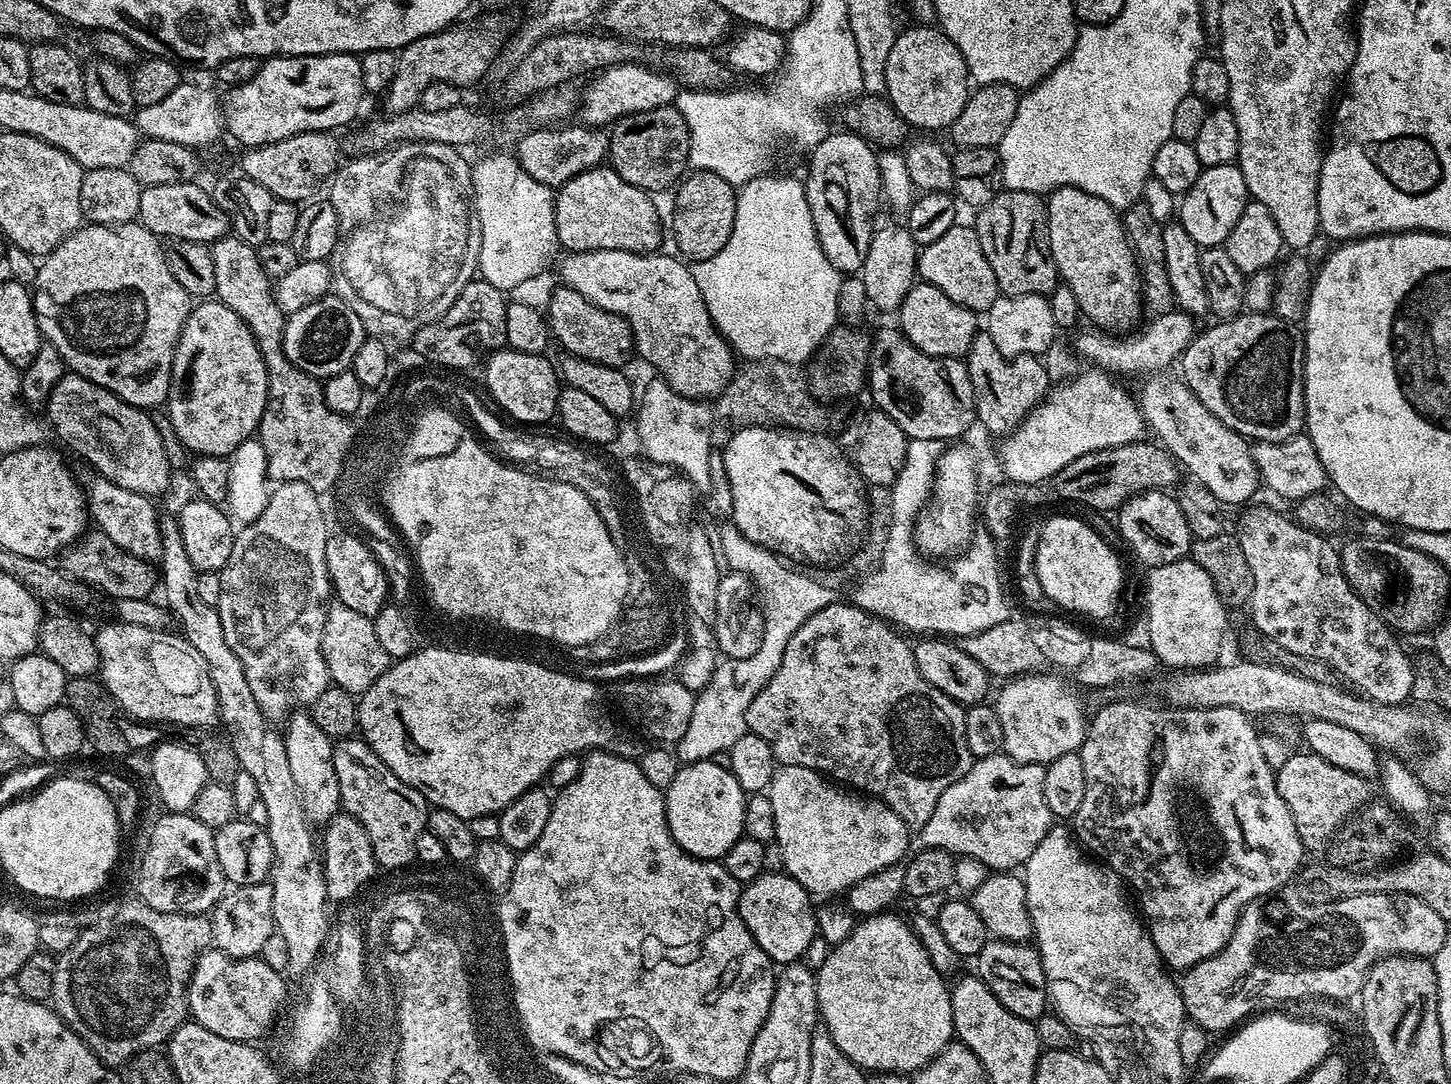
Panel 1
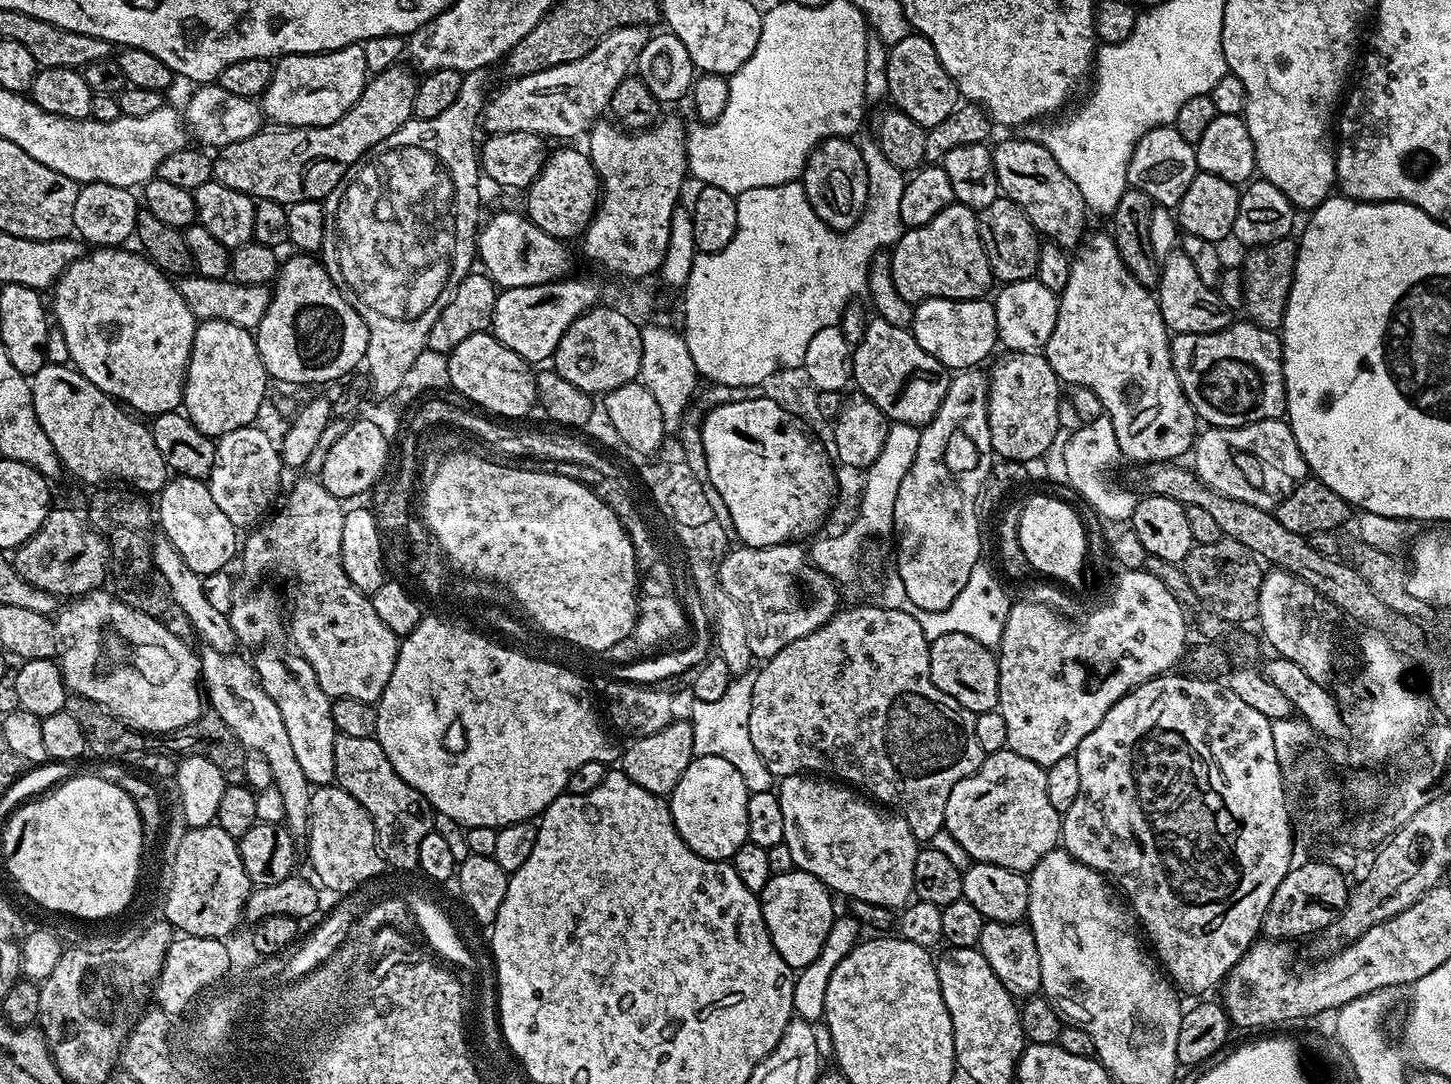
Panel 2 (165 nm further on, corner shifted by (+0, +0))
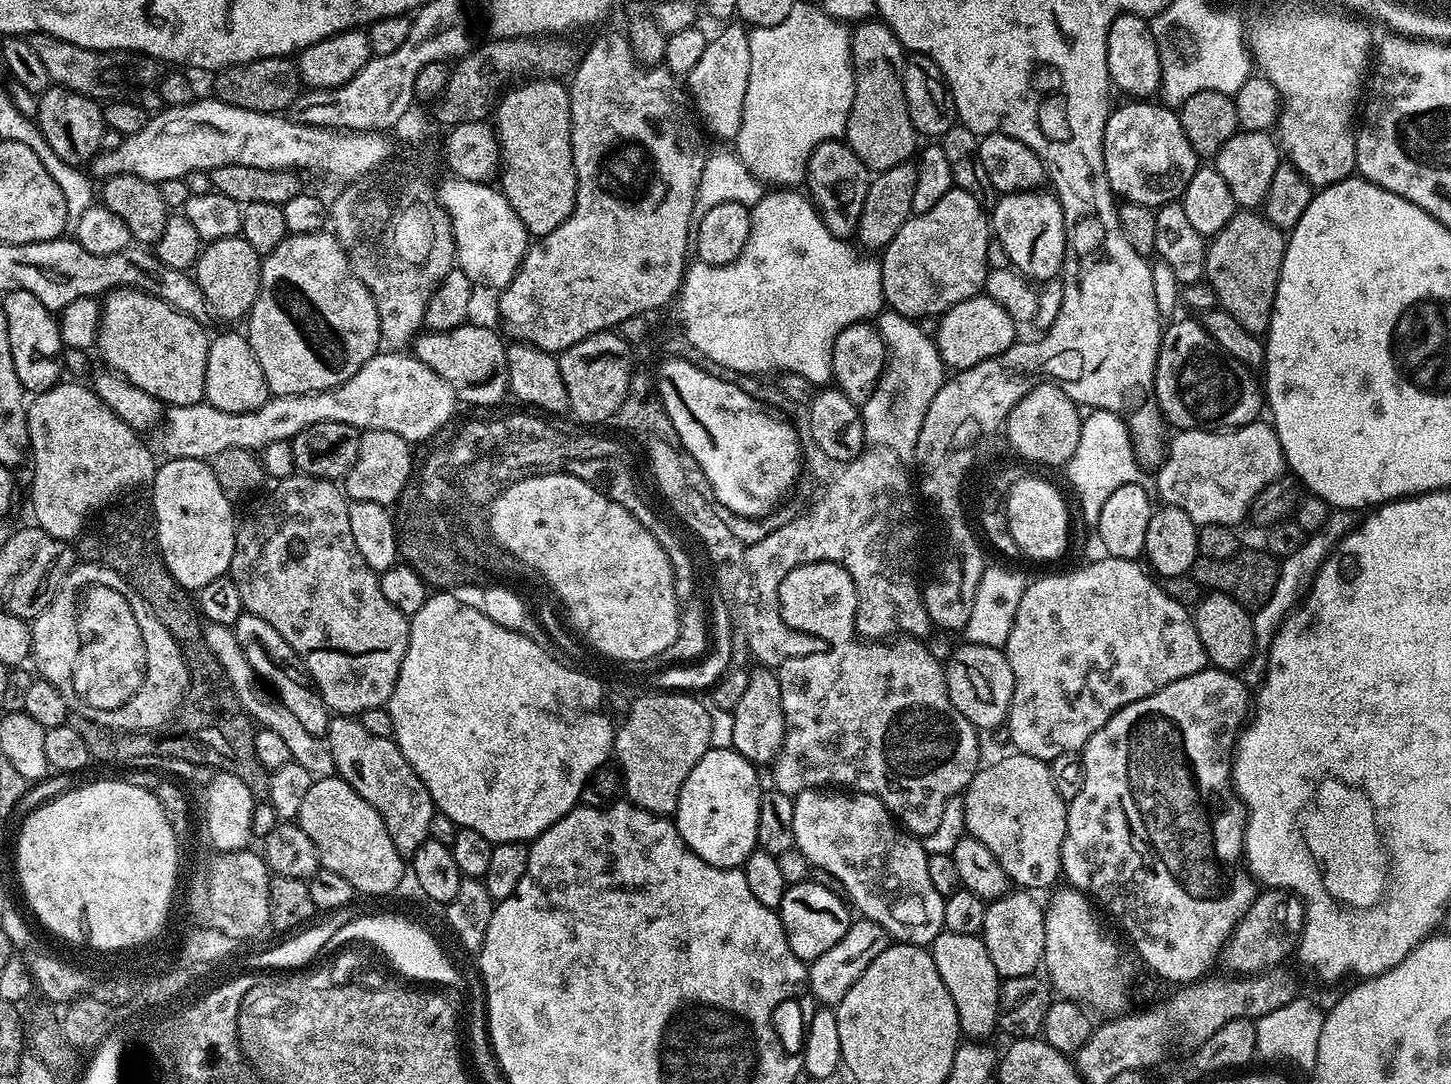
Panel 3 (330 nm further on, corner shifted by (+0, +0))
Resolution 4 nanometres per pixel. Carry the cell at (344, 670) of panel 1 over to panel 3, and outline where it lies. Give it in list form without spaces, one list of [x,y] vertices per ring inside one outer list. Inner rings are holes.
[[[293,474],[275,485],[276,489],[249,514],[241,519],[236,526],[236,545],[234,546],[234,558],[230,562],[228,572],[232,577],[234,586],[238,586],[238,594],[242,594],[245,613],[262,618],[262,622],[270,622],[282,638],[293,650],[305,672],[308,673],[316,691],[324,699],[324,705],[329,713],[342,716],[359,717],[360,713],[371,708],[383,708],[387,705],[390,694],[396,685],[396,679],[400,673],[400,663],[404,661],[404,655],[408,649],[408,629],[410,627],[409,617],[403,616],[386,597],[382,595],[380,577],[370,566],[366,566],[366,558],[358,551],[358,545],[354,542],[354,533],[350,531],[350,514],[348,513],[349,499],[344,495],[341,485],[331,479],[322,477]]]

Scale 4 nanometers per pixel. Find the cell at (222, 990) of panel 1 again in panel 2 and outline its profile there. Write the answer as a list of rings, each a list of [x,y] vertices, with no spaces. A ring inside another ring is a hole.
[[[177,935],[168,943],[164,965],[154,981],[154,1004],[169,1017],[179,1012],[187,1013],[194,1002],[196,988],[203,988],[203,984],[220,976],[226,966],[234,962],[234,956],[228,953],[223,939],[202,938],[201,936]]]

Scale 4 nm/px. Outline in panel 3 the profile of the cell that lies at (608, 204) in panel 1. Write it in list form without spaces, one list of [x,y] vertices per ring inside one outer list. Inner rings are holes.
[[[556,80],[521,83],[505,91],[494,109],[494,127],[502,153],[498,187],[514,206],[514,214],[522,218],[526,230],[536,238],[558,230],[576,208],[572,115],[568,88],[560,84],[563,83]]]

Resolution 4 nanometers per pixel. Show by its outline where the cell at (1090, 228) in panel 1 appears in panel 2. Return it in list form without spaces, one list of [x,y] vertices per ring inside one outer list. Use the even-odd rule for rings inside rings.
[[[1027,138],[1004,140],[992,148],[992,161],[1000,192],[1024,210],[1041,237],[1065,250],[1075,249],[1085,239],[1086,209],[1082,194],[1070,182],[1066,170],[1054,162],[1054,154],[1046,146]]]

